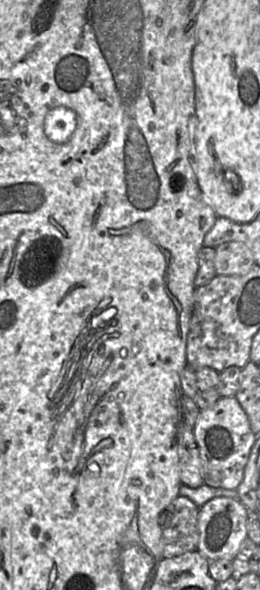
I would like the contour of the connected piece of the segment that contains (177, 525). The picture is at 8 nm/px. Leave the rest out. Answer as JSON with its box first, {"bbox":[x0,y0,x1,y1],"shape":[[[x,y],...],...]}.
{"bbox":[160,495,200,558],"shape":[[[179,495],[162,512],[160,526],[165,558],[197,550],[199,511],[200,507],[192,500]]]}

